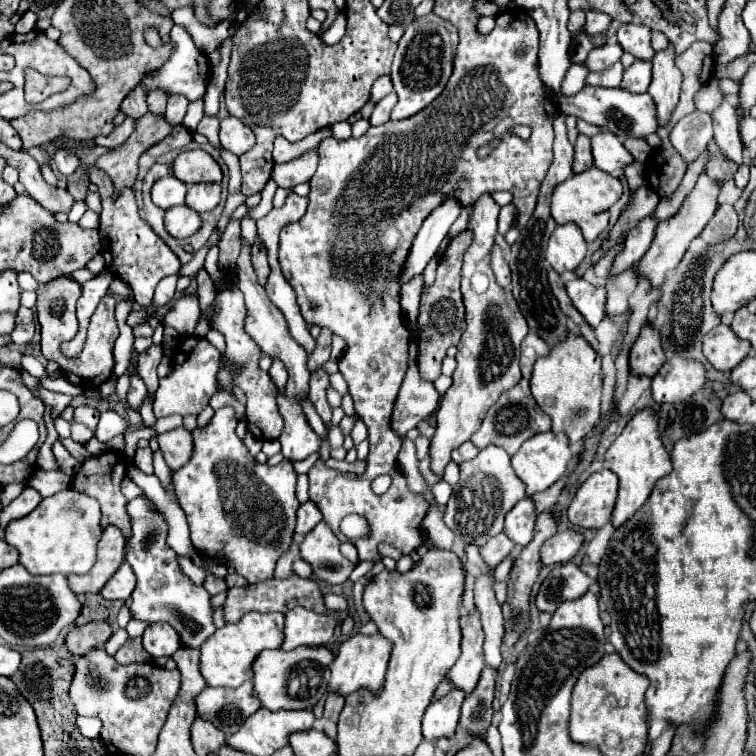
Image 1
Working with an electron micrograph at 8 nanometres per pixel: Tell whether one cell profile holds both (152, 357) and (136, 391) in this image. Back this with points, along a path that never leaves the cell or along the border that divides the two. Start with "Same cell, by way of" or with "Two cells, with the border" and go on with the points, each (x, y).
Two cells, with the border (135, 372), (138, 373), (139, 378), (141, 378), (141, 380), (144, 382), (144, 385), (146, 386), (145, 395)

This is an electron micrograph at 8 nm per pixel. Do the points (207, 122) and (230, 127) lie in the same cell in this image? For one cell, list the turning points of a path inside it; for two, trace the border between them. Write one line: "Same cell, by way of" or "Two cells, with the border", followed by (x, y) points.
Two cells, with the border (220, 121), (221, 129), (219, 130), (219, 138), (221, 141), (221, 146), (223, 146), (223, 149)

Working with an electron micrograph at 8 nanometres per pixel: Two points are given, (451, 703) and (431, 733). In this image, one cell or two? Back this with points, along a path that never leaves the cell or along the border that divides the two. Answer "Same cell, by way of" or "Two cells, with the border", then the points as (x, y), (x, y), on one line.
Same cell, by way of (441, 720)

